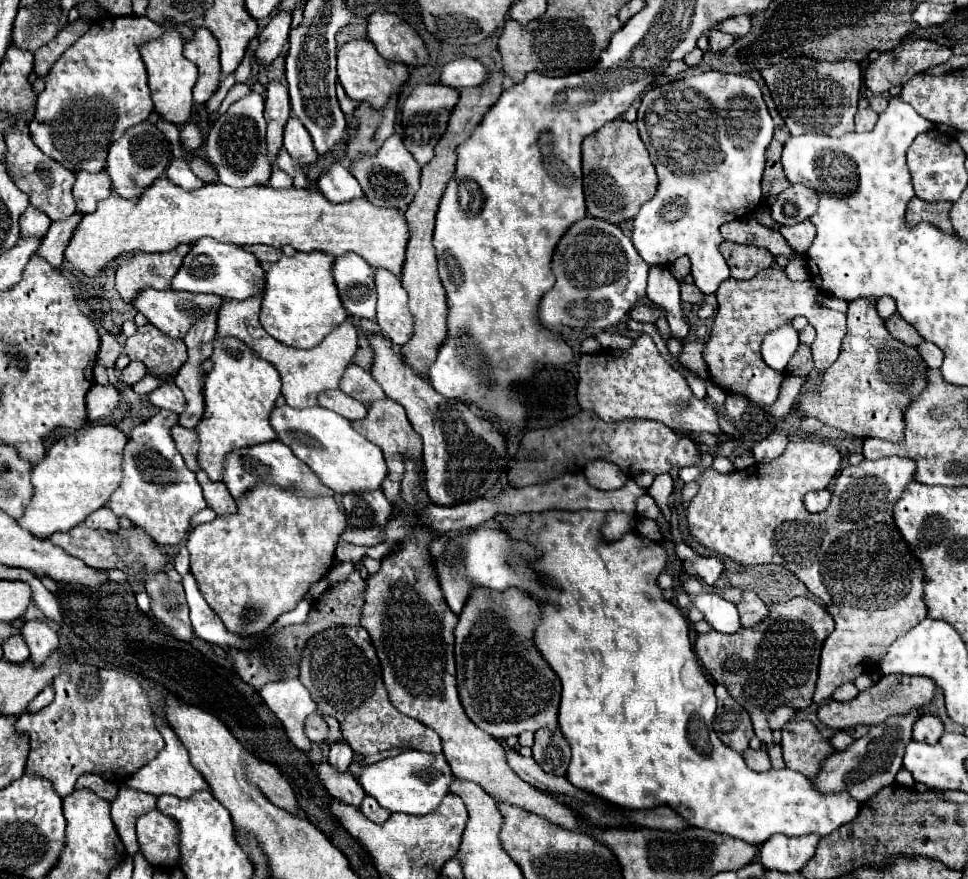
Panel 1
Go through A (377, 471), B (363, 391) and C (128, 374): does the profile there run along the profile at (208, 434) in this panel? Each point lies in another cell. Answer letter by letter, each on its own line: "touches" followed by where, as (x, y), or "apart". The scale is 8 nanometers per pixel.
A: touches (272, 425)
B: apart
C: apart

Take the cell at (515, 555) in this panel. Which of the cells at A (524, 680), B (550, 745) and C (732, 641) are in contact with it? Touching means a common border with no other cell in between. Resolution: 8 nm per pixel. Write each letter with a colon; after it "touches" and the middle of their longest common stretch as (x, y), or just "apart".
A: touches (532, 636)
B: touches (570, 749)
C: touches (703, 666)

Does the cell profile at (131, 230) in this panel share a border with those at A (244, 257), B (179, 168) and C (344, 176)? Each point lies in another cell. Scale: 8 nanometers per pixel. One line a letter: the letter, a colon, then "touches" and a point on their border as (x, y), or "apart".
A: touches (218, 240)
B: touches (181, 187)
C: touches (337, 202)

